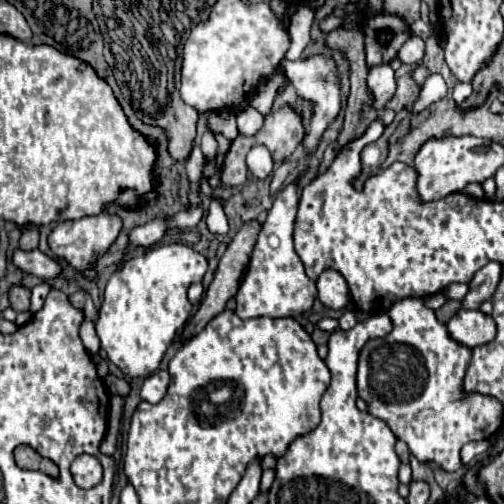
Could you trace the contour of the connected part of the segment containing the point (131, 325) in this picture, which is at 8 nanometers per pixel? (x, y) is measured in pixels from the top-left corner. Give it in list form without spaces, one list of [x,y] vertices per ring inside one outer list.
[[[164,244],[148,250],[142,256],[130,258],[122,262],[122,266],[108,278],[104,300],[98,312],[96,320],[96,332],[102,342],[102,348],[106,350],[108,358],[130,378],[148,378],[160,368],[160,362],[176,338],[176,334],[184,328],[184,324],[190,318],[192,304],[186,298],[186,290],[194,282],[202,282],[204,272],[208,268],[208,262],[202,254],[192,250],[186,244]]]

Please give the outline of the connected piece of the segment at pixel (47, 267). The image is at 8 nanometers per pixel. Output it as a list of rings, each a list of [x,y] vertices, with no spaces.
[[[16,250],[14,254],[12,254],[12,264],[18,268],[18,270],[22,270],[22,272],[28,272],[28,274],[34,274],[34,276],[40,276],[40,278],[44,278],[44,280],[50,280],[50,278],[56,278],[58,274],[60,274],[60,264],[54,260],[54,258],[50,258],[50,256],[46,256],[46,254],[42,254],[40,250]]]

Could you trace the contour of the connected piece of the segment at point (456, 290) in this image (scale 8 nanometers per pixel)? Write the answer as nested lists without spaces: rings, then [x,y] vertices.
[[[450,284],[450,286],[444,290],[444,296],[450,298],[450,300],[460,300],[460,298],[464,298],[466,292],[468,292],[468,286],[466,286],[466,284]]]

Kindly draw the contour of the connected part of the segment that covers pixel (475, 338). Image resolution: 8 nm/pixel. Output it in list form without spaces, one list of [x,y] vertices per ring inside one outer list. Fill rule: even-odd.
[[[458,310],[448,322],[448,334],[452,340],[466,348],[476,348],[488,344],[496,338],[496,322],[492,316],[480,310]]]

